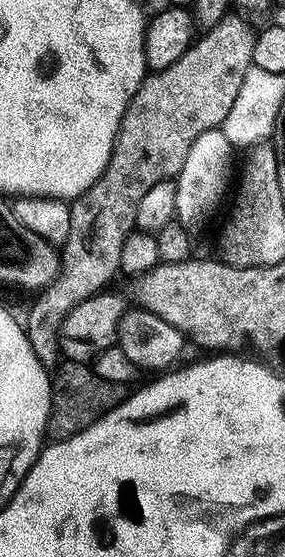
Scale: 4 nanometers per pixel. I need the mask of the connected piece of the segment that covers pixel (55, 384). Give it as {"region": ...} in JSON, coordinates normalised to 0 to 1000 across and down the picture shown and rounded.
{"region":[[[211,650],[189,661],[179,682],[179,747],[165,758],[175,786],[193,792],[253,788],[425,727],[435,715],[435,689],[368,684],[368,677],[354,677],[302,652]]]}

